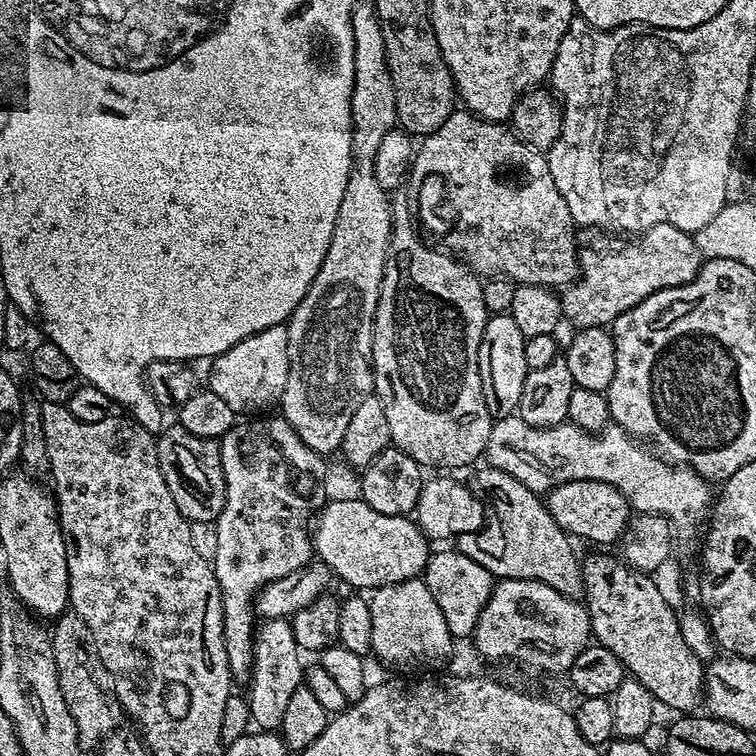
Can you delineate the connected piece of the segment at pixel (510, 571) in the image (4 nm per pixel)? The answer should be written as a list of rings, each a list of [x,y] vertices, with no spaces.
[[[484,466],[484,469],[477,474],[476,477],[470,481],[472,491],[483,501],[485,510],[484,524],[481,526],[480,531],[474,533],[462,533],[460,536],[455,537],[455,547],[462,553],[470,558],[474,558],[474,562],[478,562],[478,566],[486,566],[486,570],[490,570],[493,578],[500,580],[537,580],[546,586],[550,586],[554,590],[558,590],[565,596],[567,600],[580,600],[584,595],[584,570],[581,561],[576,561],[576,552],[572,549],[573,541],[570,539],[568,533],[561,530],[558,522],[554,522],[554,518],[548,512],[548,505],[537,493],[532,492],[526,486],[522,486],[522,482],[518,482],[518,478],[510,478],[510,474],[506,474],[502,470],[493,468],[491,466]]]

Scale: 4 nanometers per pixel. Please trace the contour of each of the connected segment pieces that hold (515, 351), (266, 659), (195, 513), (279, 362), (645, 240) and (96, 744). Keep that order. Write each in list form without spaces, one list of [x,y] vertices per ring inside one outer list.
[[[492,314],[484,323],[482,342],[478,346],[478,370],[482,374],[482,394],[493,418],[513,415],[520,407],[522,382],[526,382],[526,337],[518,330],[511,314]]]
[[[287,619],[264,620],[257,627],[252,646],[252,689],[246,692],[252,724],[257,729],[279,729],[290,697],[294,695],[294,690],[302,687],[305,679],[306,664],[300,661],[300,656],[302,657],[302,649],[298,646],[292,633],[292,625]]]
[[[168,426],[156,436],[156,453],[162,478],[166,478],[166,486],[170,486],[170,495],[174,497],[174,506],[178,506],[193,525],[215,522],[226,502],[226,478],[219,443],[210,438],[198,438],[198,434],[190,434],[185,428]]]
[[[283,323],[250,335],[224,354],[216,356],[211,364],[210,376],[208,380],[206,378],[209,391],[225,399],[226,406],[237,414],[277,405],[284,395],[289,377],[288,327]]]
[[[669,224],[647,228],[633,239],[636,240],[633,244],[611,240],[608,234],[597,236],[600,237],[593,242],[592,248],[579,249],[580,275],[560,296],[563,319],[567,323],[569,320],[576,330],[611,325],[623,312],[650,298],[650,294],[693,280],[702,263],[695,239]]]
[[[71,610],[61,612],[55,617],[53,624],[56,625],[51,625],[50,628],[52,653],[58,670],[58,686],[62,686],[62,698],[66,698],[66,706],[74,718],[74,726],[78,726],[81,749],[99,749],[104,739],[117,731],[118,708],[105,681],[96,677],[101,675],[102,669],[96,656],[96,648],[92,645],[92,635],[82,617]]]

